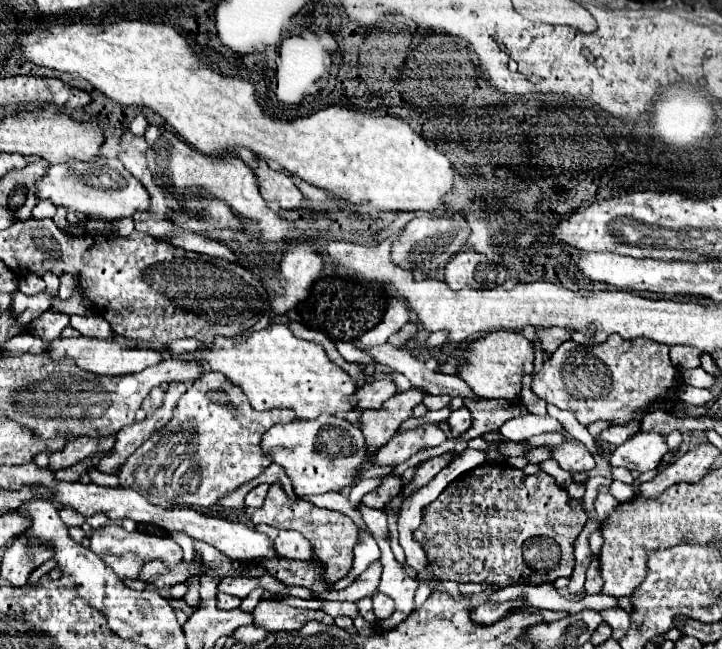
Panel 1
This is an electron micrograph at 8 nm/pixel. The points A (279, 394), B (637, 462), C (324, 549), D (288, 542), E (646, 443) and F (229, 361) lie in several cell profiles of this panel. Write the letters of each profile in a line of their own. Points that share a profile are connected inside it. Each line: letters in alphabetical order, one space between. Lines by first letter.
A F
B E
C
D

